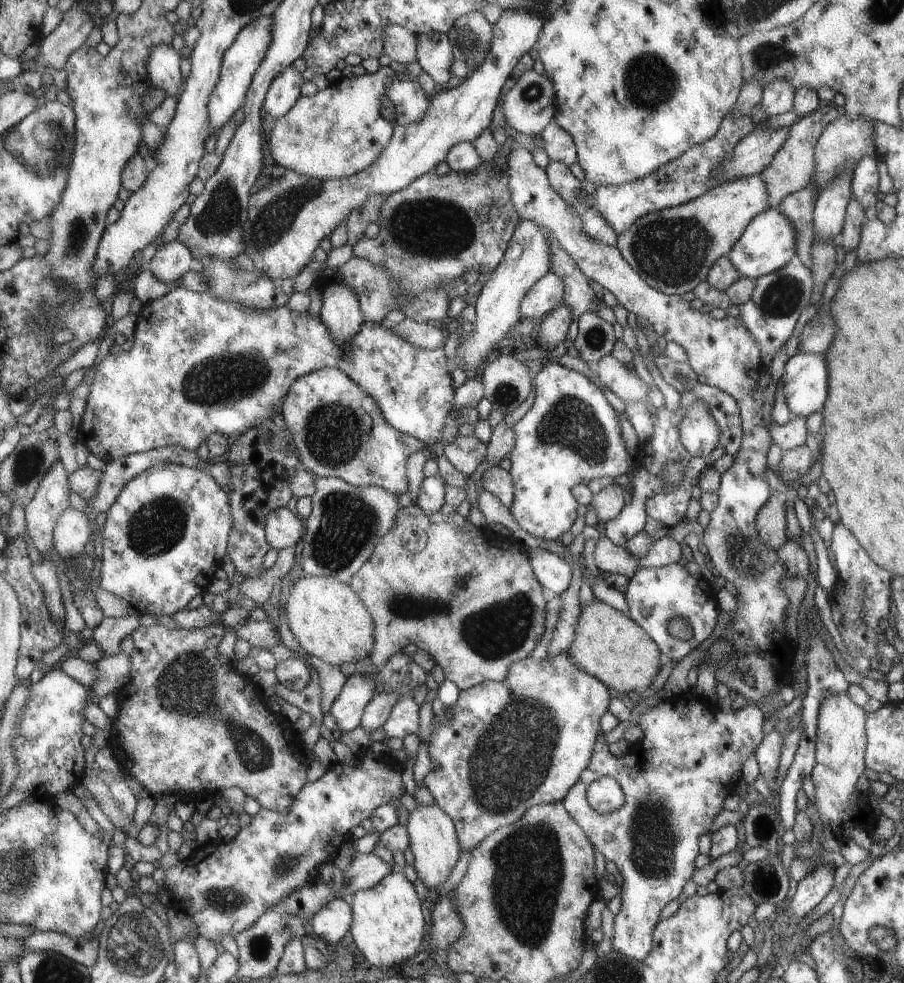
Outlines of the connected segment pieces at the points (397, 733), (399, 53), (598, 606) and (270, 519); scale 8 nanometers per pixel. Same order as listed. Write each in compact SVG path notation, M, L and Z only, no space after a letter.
M411 695L399 701L383 726L386 736L405 738L419 732L419 704Z
M391 24L386 28L384 51L392 60L413 64L419 58L418 35L407 27Z
M595 598L580 610L573 642L567 648L568 655L581 670L624 694L647 690L659 670L659 651L656 641L627 613Z
M273 505L273 509L267 515L266 535L272 547L280 549L301 545L306 528L299 512Z

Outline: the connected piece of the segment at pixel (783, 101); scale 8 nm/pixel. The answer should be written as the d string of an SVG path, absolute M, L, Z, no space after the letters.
M772 80L771 83L762 88L762 95L758 102L762 110L761 114L767 119L772 114L791 111L793 97L794 90L786 80Z

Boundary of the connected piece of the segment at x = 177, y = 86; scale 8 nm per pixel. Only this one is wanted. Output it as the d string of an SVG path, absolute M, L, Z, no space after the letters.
M161 44L150 54L148 71L155 87L165 92L165 96L181 96L185 79L181 76L181 53L172 45Z

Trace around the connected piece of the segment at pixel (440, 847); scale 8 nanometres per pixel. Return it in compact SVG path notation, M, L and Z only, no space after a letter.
M439 804L433 806L417 806L409 814L408 829L410 832L410 848L415 858L415 870L417 876L430 890L436 893L447 882L451 872L455 870L459 858L461 858L460 837L456 829L455 821L449 813L446 813Z

